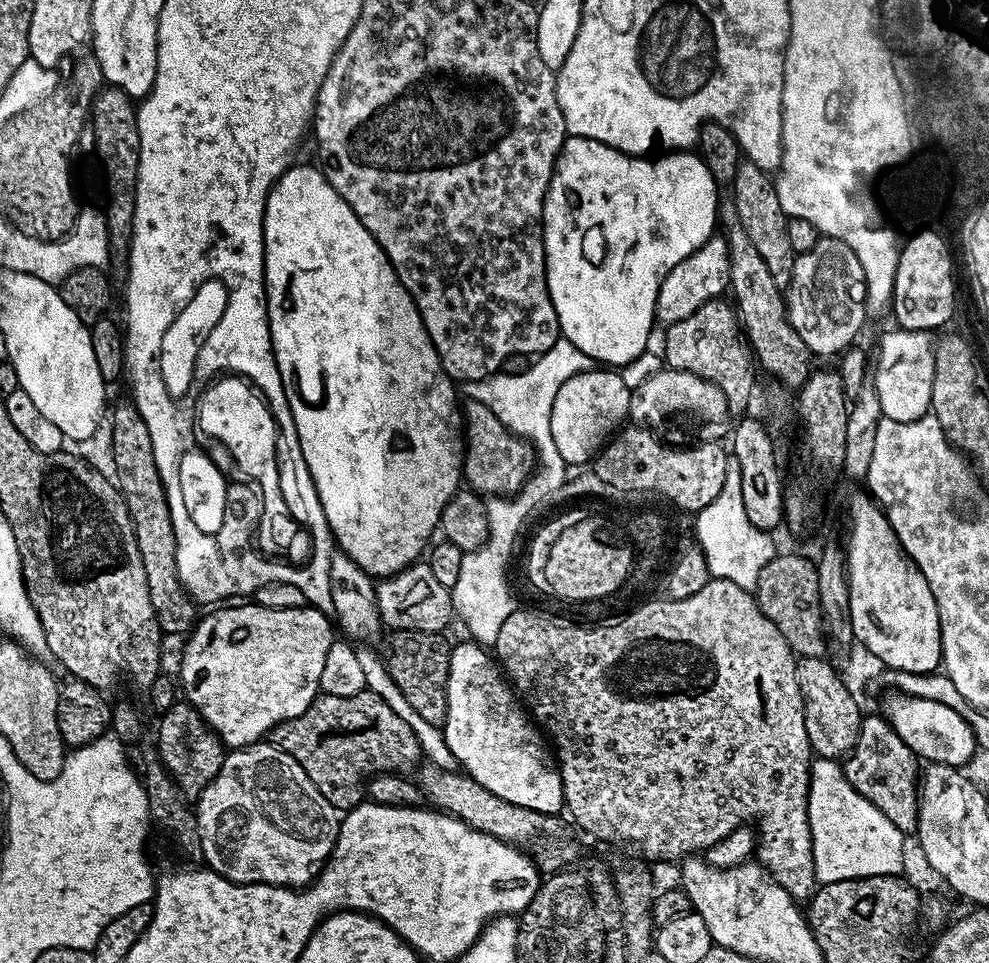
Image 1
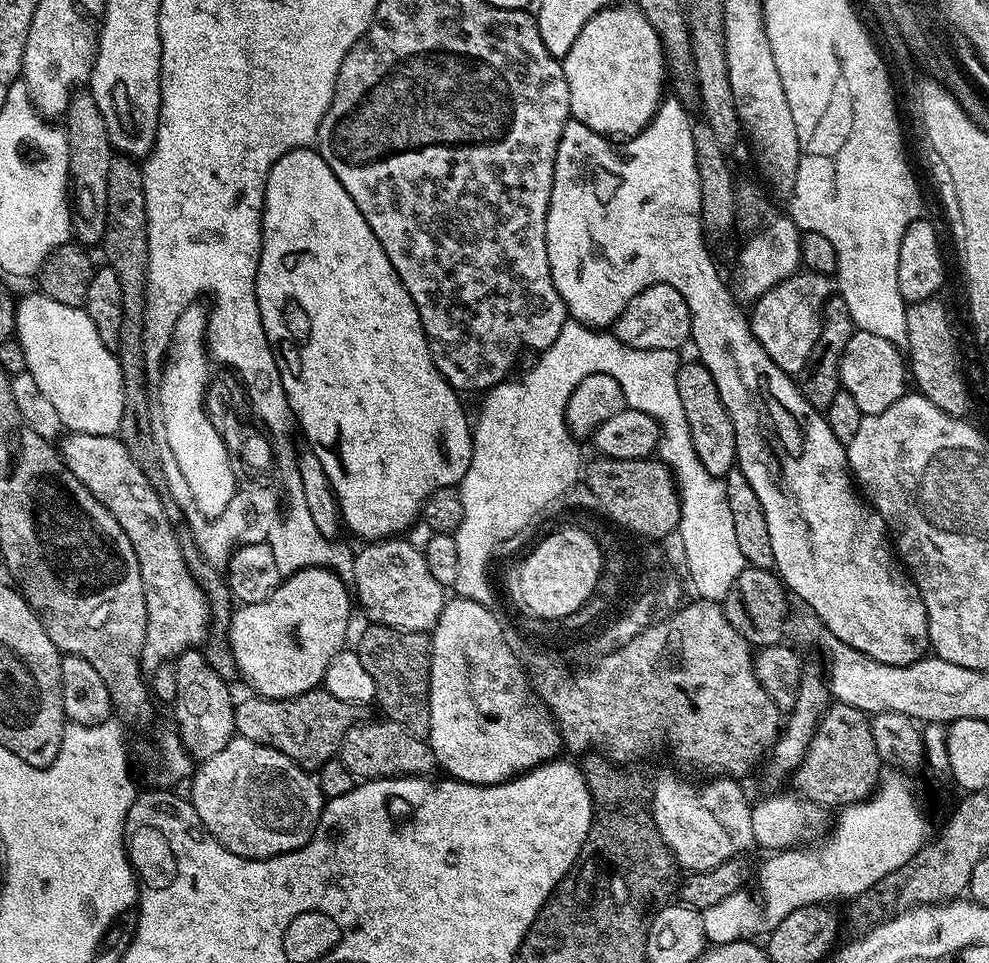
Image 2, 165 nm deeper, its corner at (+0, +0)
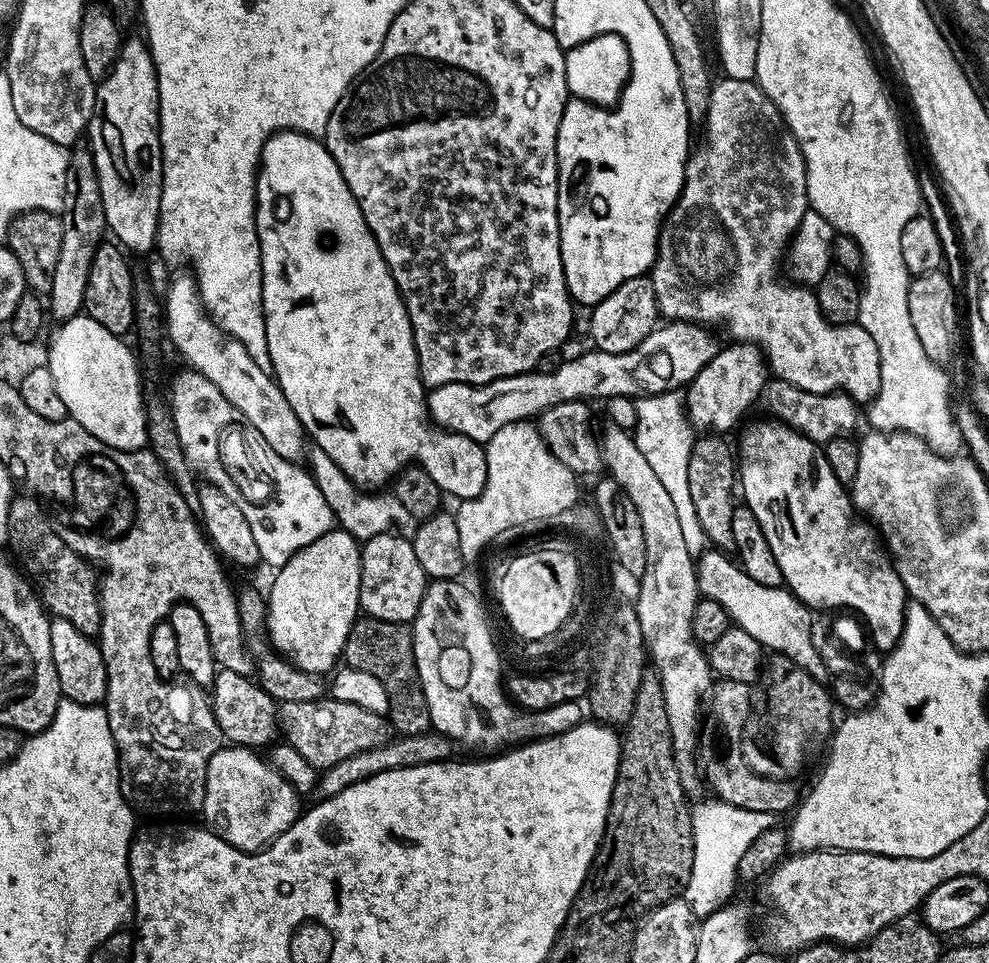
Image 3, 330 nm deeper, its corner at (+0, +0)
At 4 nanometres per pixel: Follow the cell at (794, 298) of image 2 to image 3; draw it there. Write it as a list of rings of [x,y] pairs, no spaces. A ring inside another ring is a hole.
[[[732,342],[721,347],[720,353],[692,379],[686,388],[688,419],[697,429],[711,430],[716,434],[728,434],[740,420],[740,415],[761,399],[770,380],[770,369],[763,352],[755,344]]]

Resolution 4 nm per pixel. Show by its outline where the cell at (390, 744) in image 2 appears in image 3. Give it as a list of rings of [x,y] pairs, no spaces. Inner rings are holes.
[[[321,698],[314,702],[286,702],[278,708],[278,728],[283,739],[306,762],[318,770],[334,766],[362,750],[374,750],[393,739],[394,729],[387,715],[354,706],[354,702],[342,702],[331,698]]]

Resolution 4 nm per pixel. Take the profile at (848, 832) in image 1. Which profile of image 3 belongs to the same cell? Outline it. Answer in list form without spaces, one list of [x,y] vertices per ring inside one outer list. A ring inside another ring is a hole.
[[[719,798],[712,800],[692,808],[694,870],[690,870],[690,882],[686,882],[682,898],[698,918],[712,915],[725,906],[724,884],[737,883],[736,871],[742,854],[746,854],[750,842],[754,842],[758,834],[763,834],[765,830],[775,828],[778,824],[777,813],[742,810]]]

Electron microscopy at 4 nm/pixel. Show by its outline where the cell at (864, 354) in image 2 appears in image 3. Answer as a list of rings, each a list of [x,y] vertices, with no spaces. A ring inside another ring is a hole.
[[[724,76],[717,79],[710,90],[710,110],[706,110],[702,131],[704,131],[704,140],[708,144],[702,145],[697,152],[695,149],[689,155],[688,164],[684,168],[684,185],[680,191],[680,199],[668,211],[667,216],[664,217],[664,223],[660,225],[660,241],[656,244],[656,261],[652,264],[650,273],[659,315],[668,322],[687,320],[696,326],[728,323],[728,332],[732,335],[733,341],[755,344],[763,352],[771,375],[775,379],[785,380],[816,395],[844,393],[855,402],[862,402],[862,400],[870,402],[880,389],[880,359],[878,358],[878,346],[872,335],[856,322],[829,324],[828,319],[820,313],[815,291],[811,287],[789,282],[787,279],[780,280],[779,274],[776,273],[776,267],[779,264],[781,267],[782,257],[785,255],[793,234],[798,230],[804,215],[810,211],[808,187],[806,186],[806,162],[800,144],[784,122],[783,114],[778,110],[778,106],[774,106],[774,102],[762,91],[755,80],[739,80]]]

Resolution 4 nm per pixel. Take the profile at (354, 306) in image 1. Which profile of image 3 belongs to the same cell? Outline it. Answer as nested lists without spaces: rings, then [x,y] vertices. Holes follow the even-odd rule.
[[[275,132],[264,143],[260,155],[258,175],[256,178],[256,233],[260,239],[260,269],[262,270],[262,302],[264,303],[264,325],[266,342],[270,350],[271,375],[279,384],[286,402],[298,414],[305,433],[315,447],[321,448],[333,459],[333,462],[345,472],[361,490],[380,490],[384,483],[391,481],[403,468],[416,465],[426,470],[434,482],[438,482],[441,493],[457,496],[457,501],[473,500],[486,486],[485,445],[474,442],[457,432],[445,432],[436,427],[428,414],[428,398],[418,366],[418,354],[412,337],[410,318],[406,314],[404,299],[400,297],[398,286],[382,258],[382,250],[374,234],[362,218],[362,210],[340,173],[340,167],[328,153],[327,148],[317,137],[307,136],[305,132]]]

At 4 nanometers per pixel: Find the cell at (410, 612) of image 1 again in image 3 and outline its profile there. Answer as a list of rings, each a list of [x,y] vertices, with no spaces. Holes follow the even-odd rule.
[[[378,534],[363,541],[360,550],[360,612],[386,622],[408,624],[416,619],[418,606],[422,606],[424,591],[429,586],[428,575],[414,555],[411,540]]]

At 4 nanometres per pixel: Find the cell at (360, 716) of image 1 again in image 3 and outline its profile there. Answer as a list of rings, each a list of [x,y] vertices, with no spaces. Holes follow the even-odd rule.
[[[220,668],[216,681],[210,685],[210,703],[214,718],[229,745],[260,750],[263,744],[271,745],[277,739],[278,705],[267,696],[259,683],[252,681],[251,684],[250,681],[248,676]]]

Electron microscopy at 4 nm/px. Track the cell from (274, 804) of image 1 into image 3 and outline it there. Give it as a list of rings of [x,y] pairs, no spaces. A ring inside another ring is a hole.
[[[222,746],[216,753],[210,758],[208,763],[208,769],[206,770],[206,794],[204,795],[204,806],[202,809],[202,816],[205,816],[207,827],[211,828],[216,835],[221,836],[224,841],[226,841],[230,846],[235,848],[241,848],[243,852],[259,852],[260,849],[269,847],[272,841],[280,837],[286,829],[289,828],[294,821],[296,821],[297,816],[301,815],[302,807],[302,797],[296,793],[294,786],[289,782],[288,779],[276,768],[273,768],[271,763],[267,759],[264,760],[260,757],[261,753],[259,751],[253,750],[251,748],[241,748],[239,746]]]

